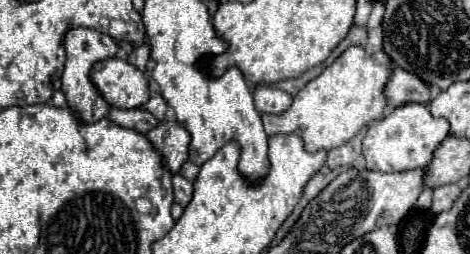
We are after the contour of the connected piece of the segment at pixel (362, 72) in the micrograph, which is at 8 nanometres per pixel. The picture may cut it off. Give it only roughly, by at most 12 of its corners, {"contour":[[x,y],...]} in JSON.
{"contour":[[347,48],[263,114],[269,136],[307,152],[347,144],[377,120],[391,60]]}

